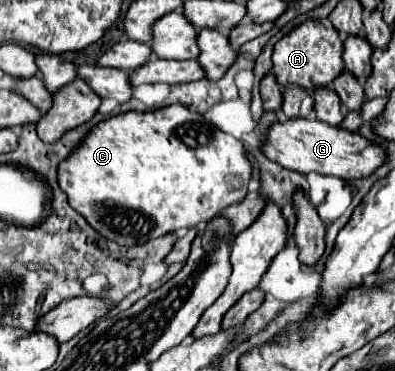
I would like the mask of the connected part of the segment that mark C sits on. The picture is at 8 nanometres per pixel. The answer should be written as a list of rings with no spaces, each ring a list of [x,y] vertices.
[[[170,105],[170,107],[164,107],[164,109],[156,109],[156,111],[146,111],[146,113],[136,113],[136,111],[128,111],[128,113],[122,113],[122,115],[116,115],[116,117],[110,117],[102,123],[98,123],[94,127],[94,131],[80,143],[80,147],[66,159],[60,163],[58,167],[58,183],[60,183],[60,189],[68,195],[68,203],[70,207],[74,207],[80,215],[86,217],[86,221],[104,237],[104,239],[110,239],[110,241],[116,241],[120,245],[140,245],[140,243],[146,243],[154,237],[160,237],[160,235],[166,235],[166,233],[172,233],[176,229],[182,229],[182,227],[196,227],[198,223],[202,221],[210,221],[214,219],[218,213],[222,213],[226,207],[234,205],[234,203],[240,203],[244,197],[246,197],[246,189],[248,189],[248,183],[250,183],[250,177],[252,177],[252,163],[250,159],[246,157],[246,149],[244,149],[244,143],[238,141],[236,137],[220,131],[218,127],[214,127],[212,123],[208,123],[204,119],[204,115],[200,113],[192,113],[186,105]]]

